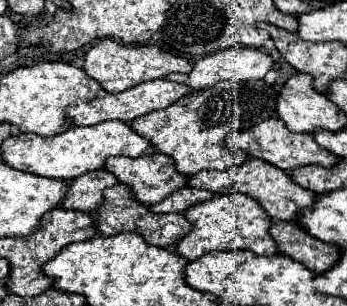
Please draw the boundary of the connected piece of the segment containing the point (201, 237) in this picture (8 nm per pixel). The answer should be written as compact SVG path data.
M226 194L218 198L214 196L208 202L188 208L184 216L194 224L194 228L178 242L178 254L190 262L214 250L250 250L254 254L264 254L264 256L278 254L278 246L274 246L274 238L270 238L268 232L272 220L266 214L266 210L262 210L256 198L244 194Z

